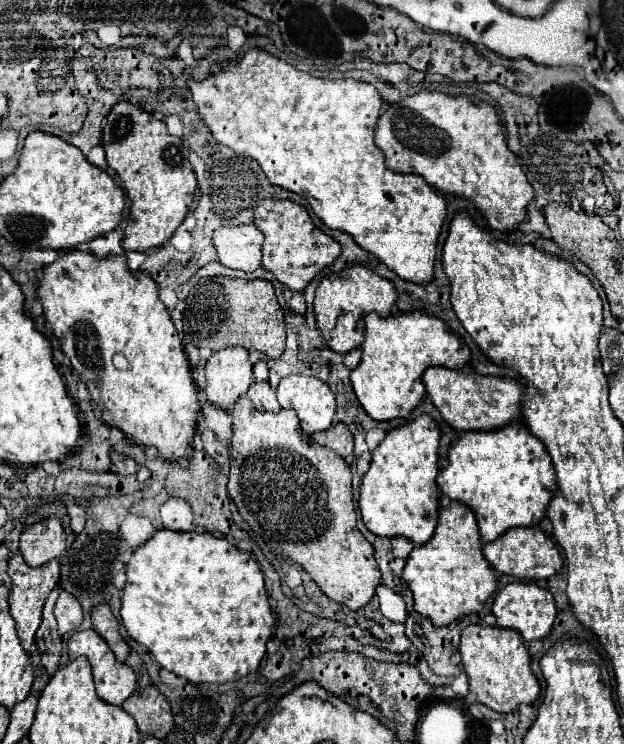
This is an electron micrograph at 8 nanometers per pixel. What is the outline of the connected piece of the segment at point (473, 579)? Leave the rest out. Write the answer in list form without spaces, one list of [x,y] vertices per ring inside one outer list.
[[[451,501],[447,507],[439,507],[437,527],[429,543],[417,545],[407,557],[403,581],[413,593],[415,611],[431,619],[435,627],[445,627],[463,615],[479,613],[485,601],[495,593],[495,571],[483,557],[481,545],[483,541],[471,509],[459,501]]]

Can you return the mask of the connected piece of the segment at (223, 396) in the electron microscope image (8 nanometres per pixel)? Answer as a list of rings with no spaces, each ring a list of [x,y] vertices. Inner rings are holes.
[[[223,347],[209,357],[205,365],[205,375],[205,393],[209,403],[229,411],[233,403],[243,397],[253,383],[253,363],[249,361],[249,353],[245,347]]]

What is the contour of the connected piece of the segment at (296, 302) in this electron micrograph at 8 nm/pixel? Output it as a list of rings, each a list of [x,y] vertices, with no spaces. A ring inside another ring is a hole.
[[[283,289],[283,299],[285,303],[295,309],[297,313],[305,313],[305,299],[303,299],[303,293],[301,291],[291,291],[291,289]]]

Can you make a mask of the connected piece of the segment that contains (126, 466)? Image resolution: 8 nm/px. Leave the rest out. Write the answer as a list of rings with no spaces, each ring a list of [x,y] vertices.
[[[111,451],[111,473],[115,475],[131,475],[137,473],[137,463],[133,463],[131,457],[123,457],[121,453]]]

